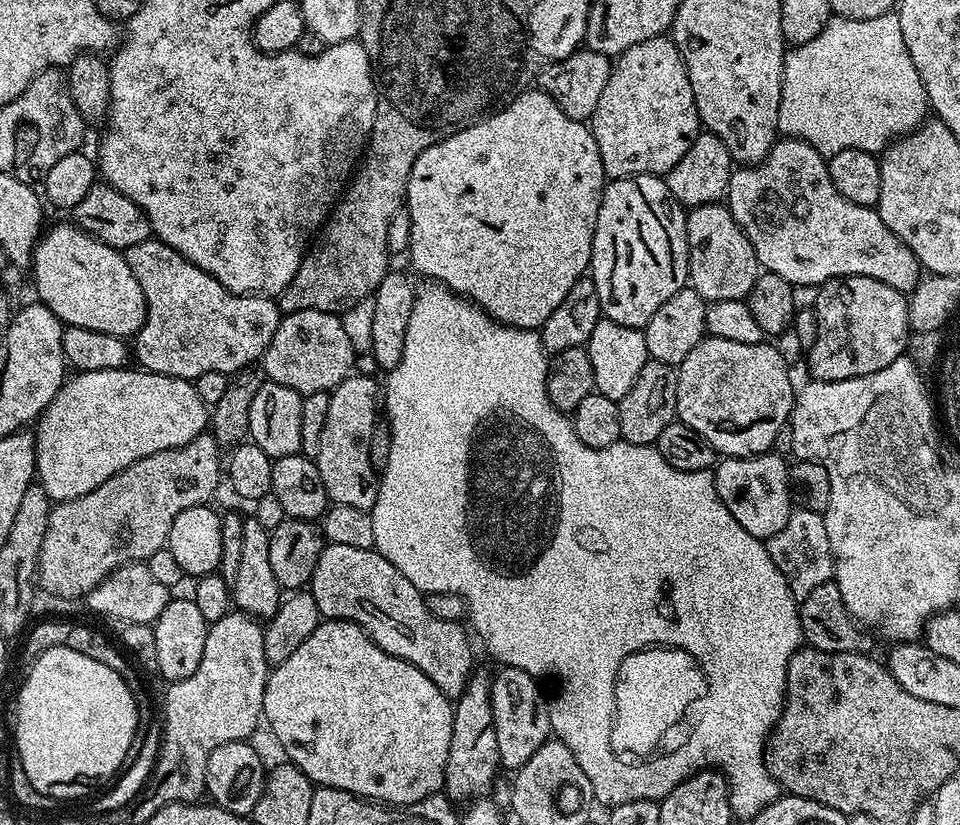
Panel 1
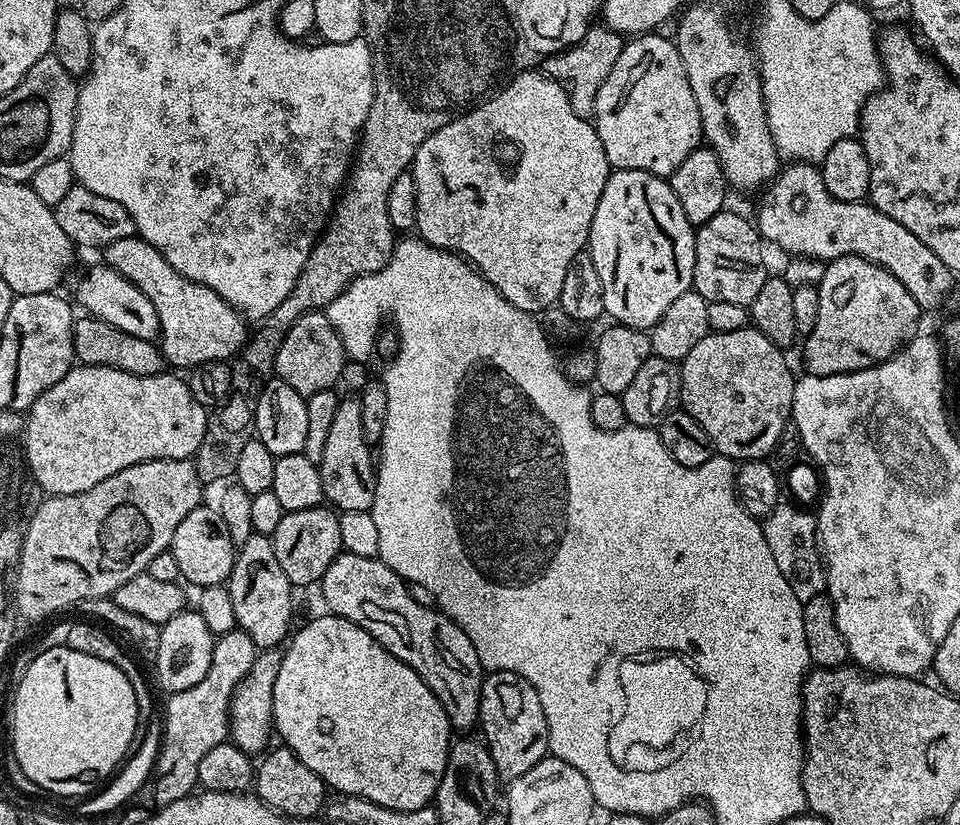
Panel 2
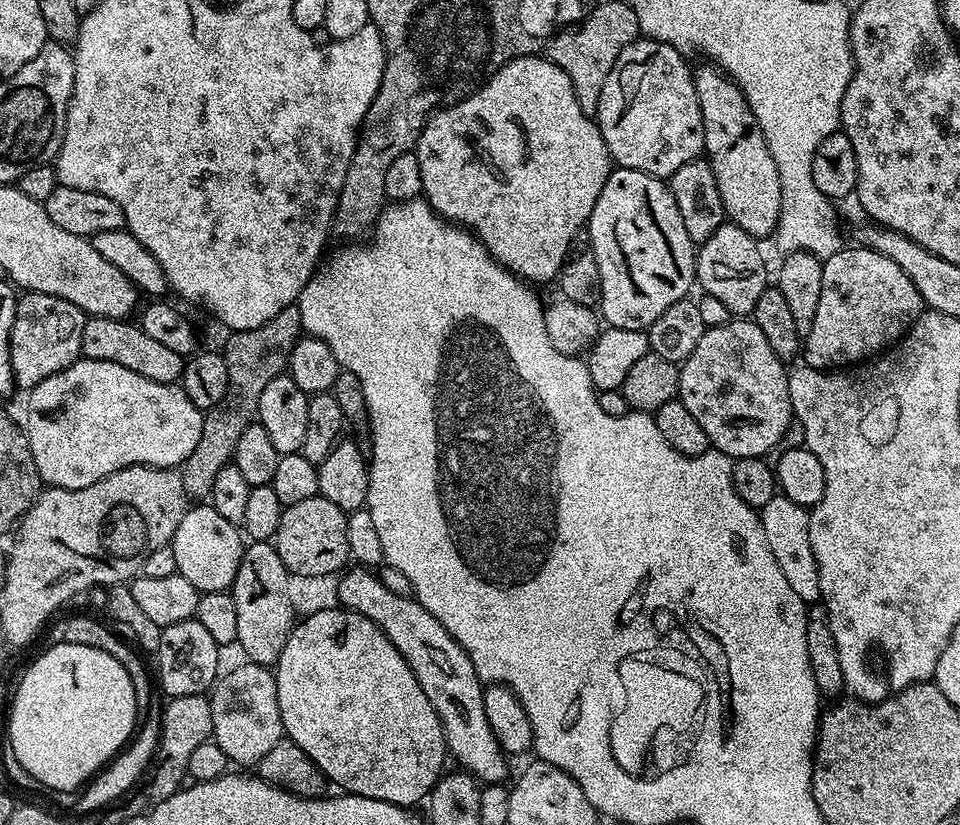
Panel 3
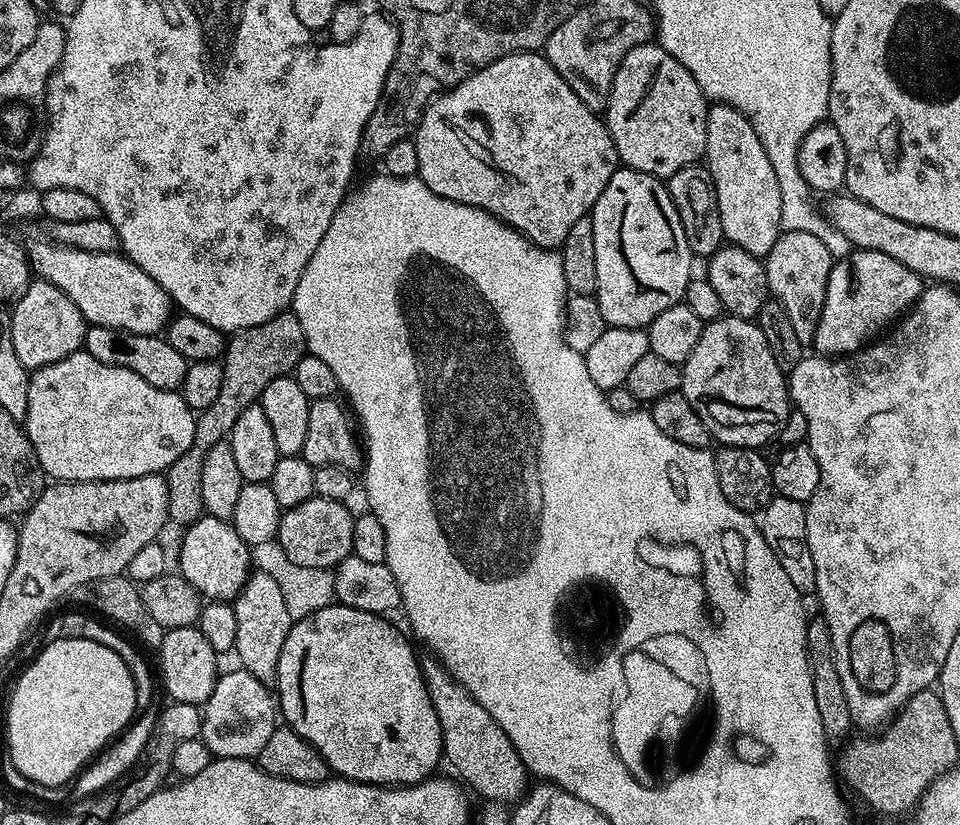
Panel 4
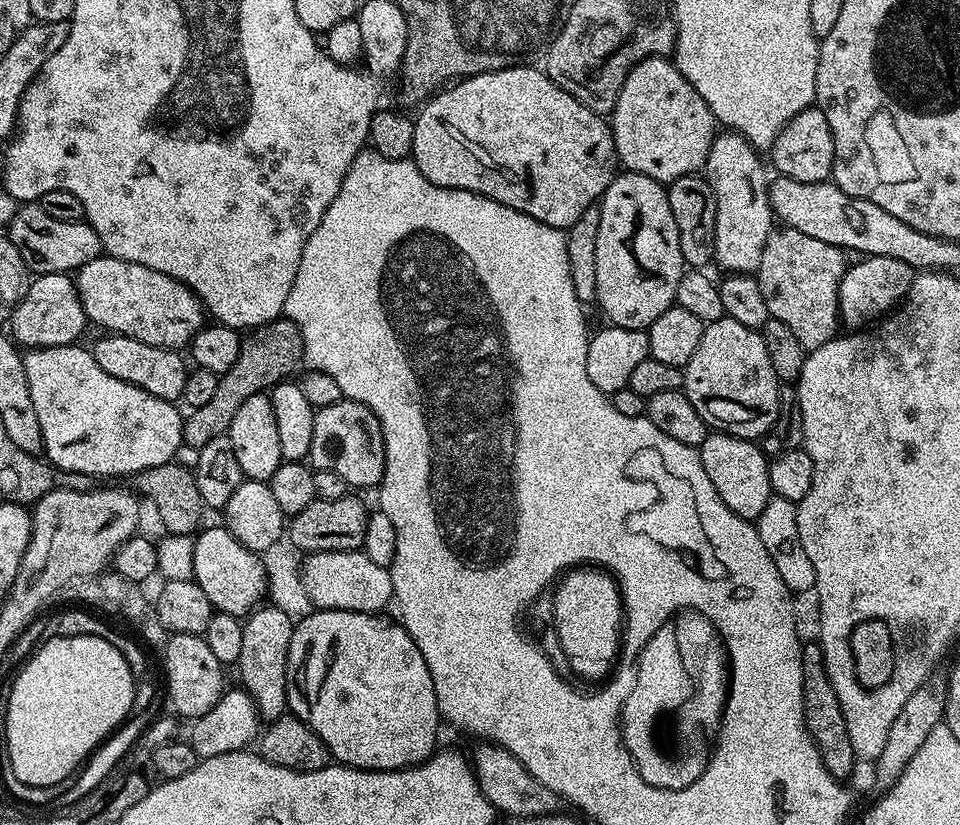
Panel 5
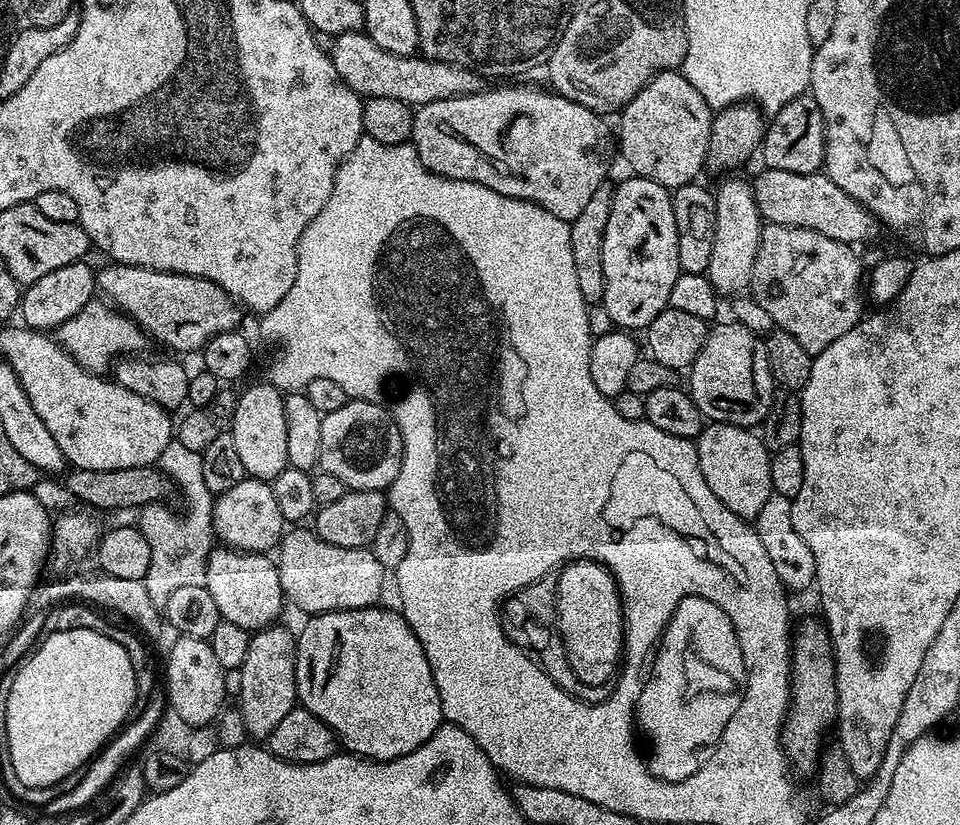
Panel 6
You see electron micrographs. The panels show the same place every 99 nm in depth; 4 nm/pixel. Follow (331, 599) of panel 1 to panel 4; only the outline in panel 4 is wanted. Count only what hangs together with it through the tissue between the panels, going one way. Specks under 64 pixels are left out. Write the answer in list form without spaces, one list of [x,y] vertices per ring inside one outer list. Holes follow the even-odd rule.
[[[430,656],[426,658],[421,661],[421,668],[428,693],[434,702],[434,710],[438,714],[438,722],[442,726],[443,759],[447,763],[449,760],[457,772],[455,775],[469,789],[472,787],[478,795],[484,796],[480,798],[485,801],[519,801],[529,791],[530,773],[520,761],[518,750],[514,750],[514,742],[506,738],[502,726],[490,718],[488,711],[446,671],[441,662]]]

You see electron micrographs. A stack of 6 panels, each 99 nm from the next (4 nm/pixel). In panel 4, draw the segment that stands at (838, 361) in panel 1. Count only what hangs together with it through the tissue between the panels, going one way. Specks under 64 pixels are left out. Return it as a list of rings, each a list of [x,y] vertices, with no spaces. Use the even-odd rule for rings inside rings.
[[[855,249],[833,265],[813,349],[832,358],[860,351],[907,313],[923,289],[923,279],[888,254]]]

